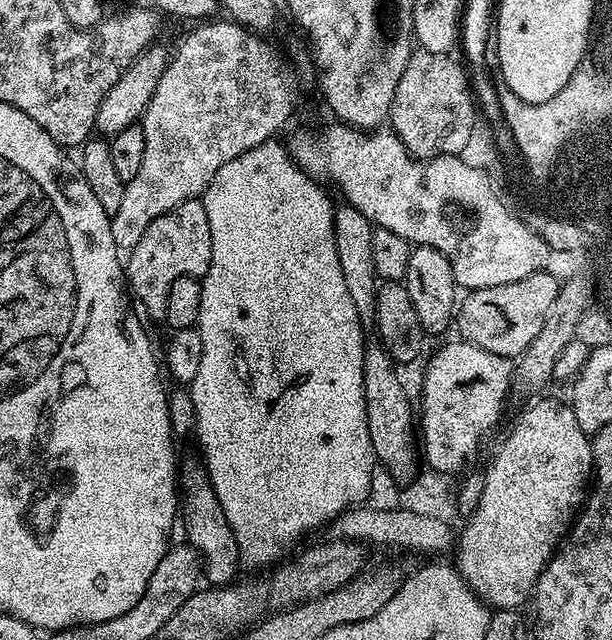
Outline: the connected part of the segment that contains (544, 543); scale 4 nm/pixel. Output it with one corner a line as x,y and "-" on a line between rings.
538,399
531,407
523,409
490,468
485,468
486,480
479,503
465,520
462,536
456,539
456,570
487,608
512,611
531,598
546,562
567,534
576,509
581,508
588,494
586,478
591,478
593,469
594,448
587,432
582,431
576,421
573,406
566,404
565,407
558,399

